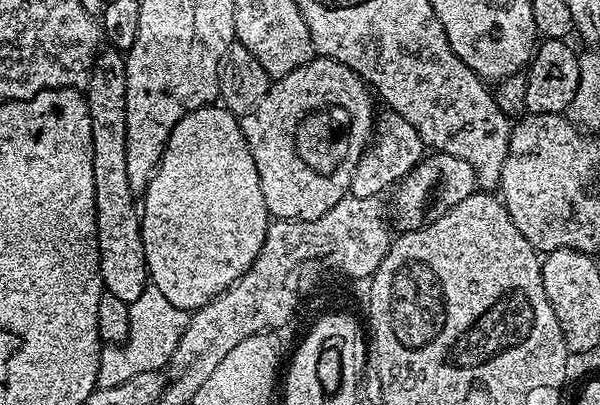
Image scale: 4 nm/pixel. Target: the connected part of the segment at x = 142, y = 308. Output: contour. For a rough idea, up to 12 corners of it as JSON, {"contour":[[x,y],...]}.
{"contour":[[146,286],[129,333],[101,350],[97,383],[164,369],[190,313]]}

